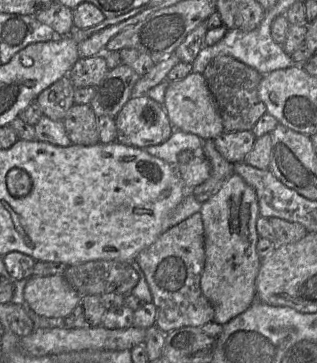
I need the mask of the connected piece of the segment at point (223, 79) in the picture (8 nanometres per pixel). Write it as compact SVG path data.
M229 55L215 57L203 72L207 86L212 93L218 112L222 118L224 131L236 132L251 130L267 112L266 105L258 96L263 78L257 70Z

